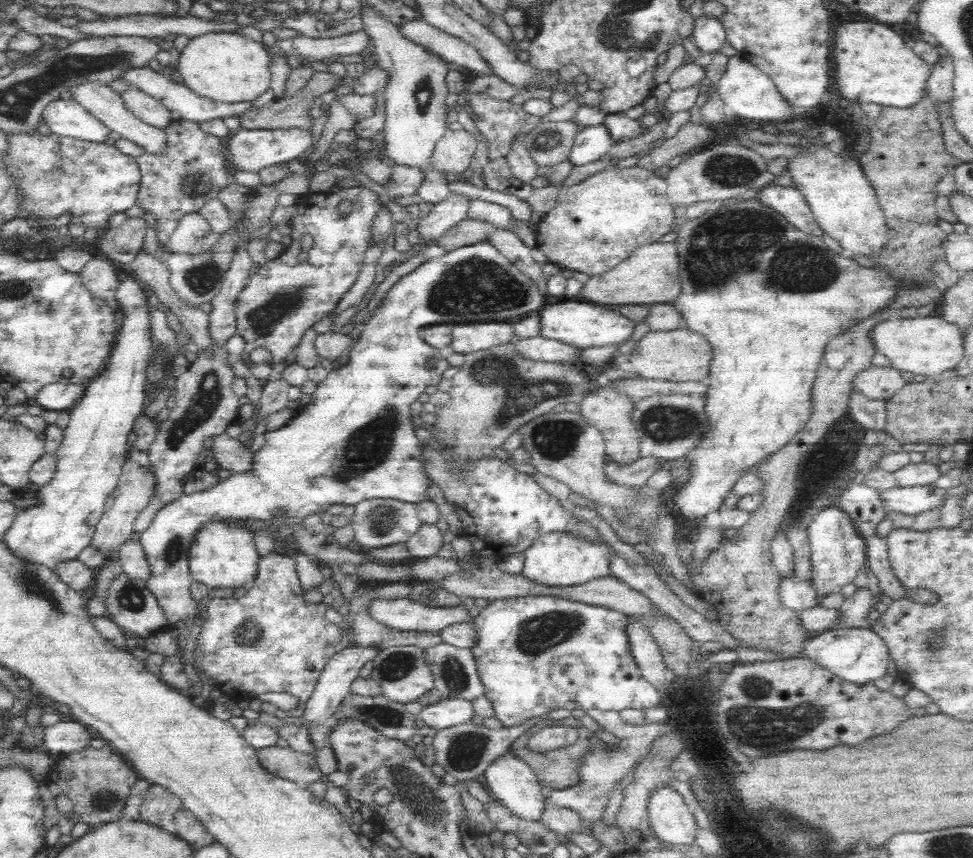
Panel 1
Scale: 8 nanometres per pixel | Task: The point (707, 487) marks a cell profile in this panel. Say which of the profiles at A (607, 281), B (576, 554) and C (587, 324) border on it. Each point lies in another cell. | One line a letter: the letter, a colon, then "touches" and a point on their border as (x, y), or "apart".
A: touches (679, 272)
B: apart
C: apart

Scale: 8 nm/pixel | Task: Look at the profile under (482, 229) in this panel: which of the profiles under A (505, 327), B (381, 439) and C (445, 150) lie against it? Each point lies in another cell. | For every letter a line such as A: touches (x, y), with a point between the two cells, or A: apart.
A: apart
B: touches (465, 245)
C: apart

